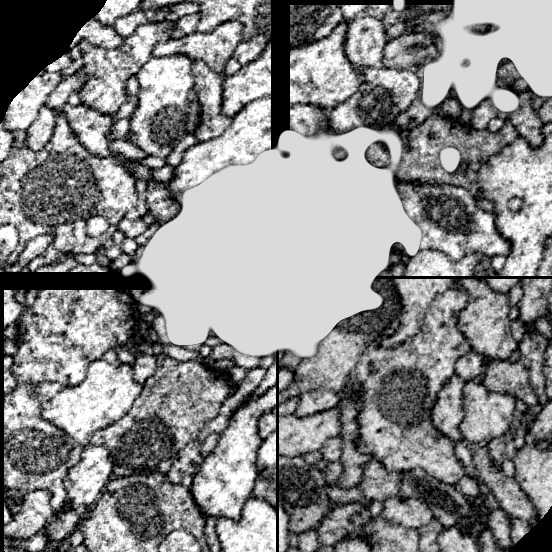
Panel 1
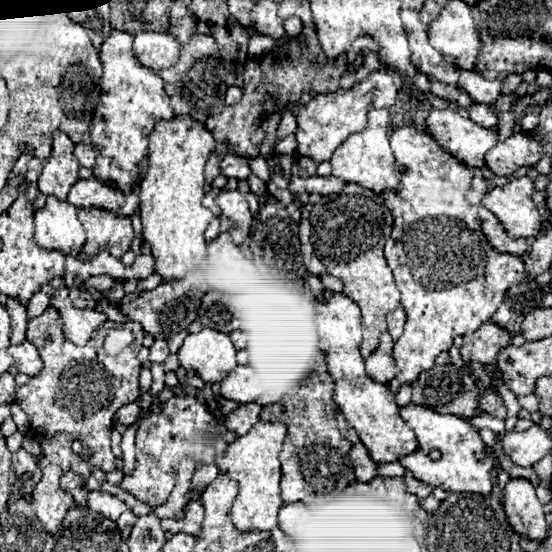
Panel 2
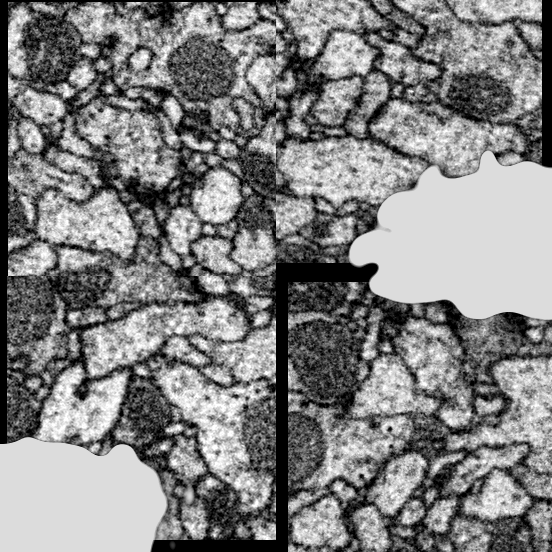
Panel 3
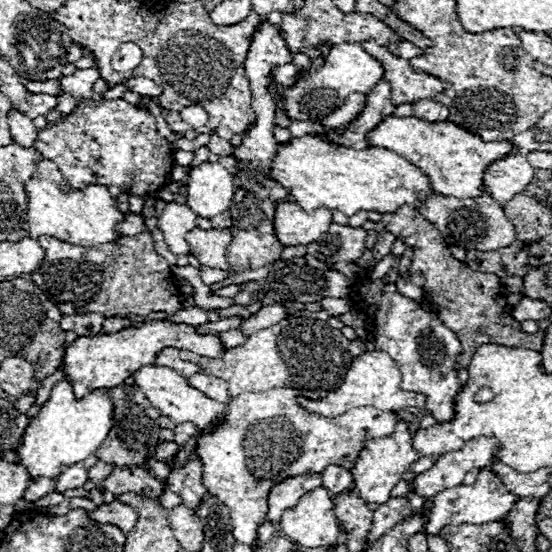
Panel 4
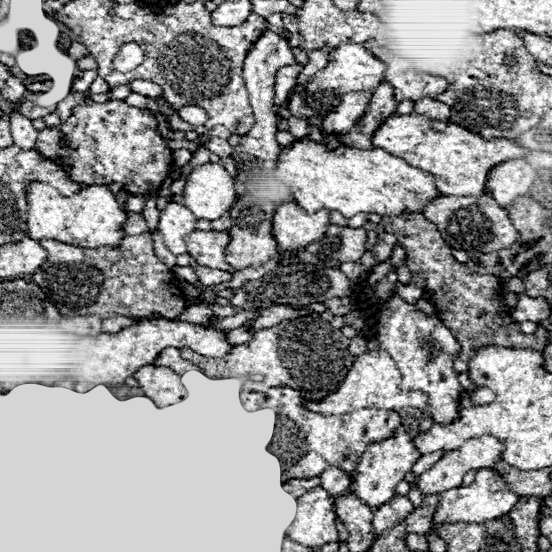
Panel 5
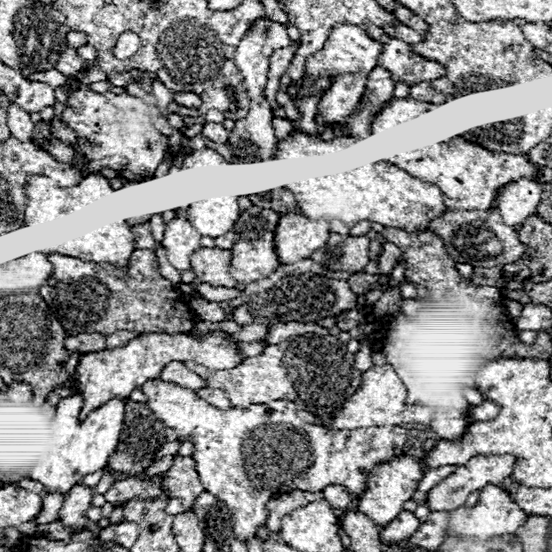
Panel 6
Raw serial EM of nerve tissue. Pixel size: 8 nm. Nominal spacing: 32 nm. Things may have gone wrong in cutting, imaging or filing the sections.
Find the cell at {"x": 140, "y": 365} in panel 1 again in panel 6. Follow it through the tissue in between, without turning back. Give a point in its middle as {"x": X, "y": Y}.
{"x": 144, "y": 239}

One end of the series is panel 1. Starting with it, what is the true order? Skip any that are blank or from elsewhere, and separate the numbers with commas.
1, 4, 5, 6, 3, 2

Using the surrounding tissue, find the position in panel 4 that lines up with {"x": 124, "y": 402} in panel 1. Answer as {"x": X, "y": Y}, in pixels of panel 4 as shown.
{"x": 89, "y": 235}

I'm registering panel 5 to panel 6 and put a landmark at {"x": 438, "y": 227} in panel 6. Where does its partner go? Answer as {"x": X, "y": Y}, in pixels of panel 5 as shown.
{"x": 434, "y": 215}

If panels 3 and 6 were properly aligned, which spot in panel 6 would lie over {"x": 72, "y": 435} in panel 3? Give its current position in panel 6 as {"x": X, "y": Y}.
{"x": 71, "y": 467}

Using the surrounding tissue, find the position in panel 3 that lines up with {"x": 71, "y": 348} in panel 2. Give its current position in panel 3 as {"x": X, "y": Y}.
{"x": 244, "y": 63}

